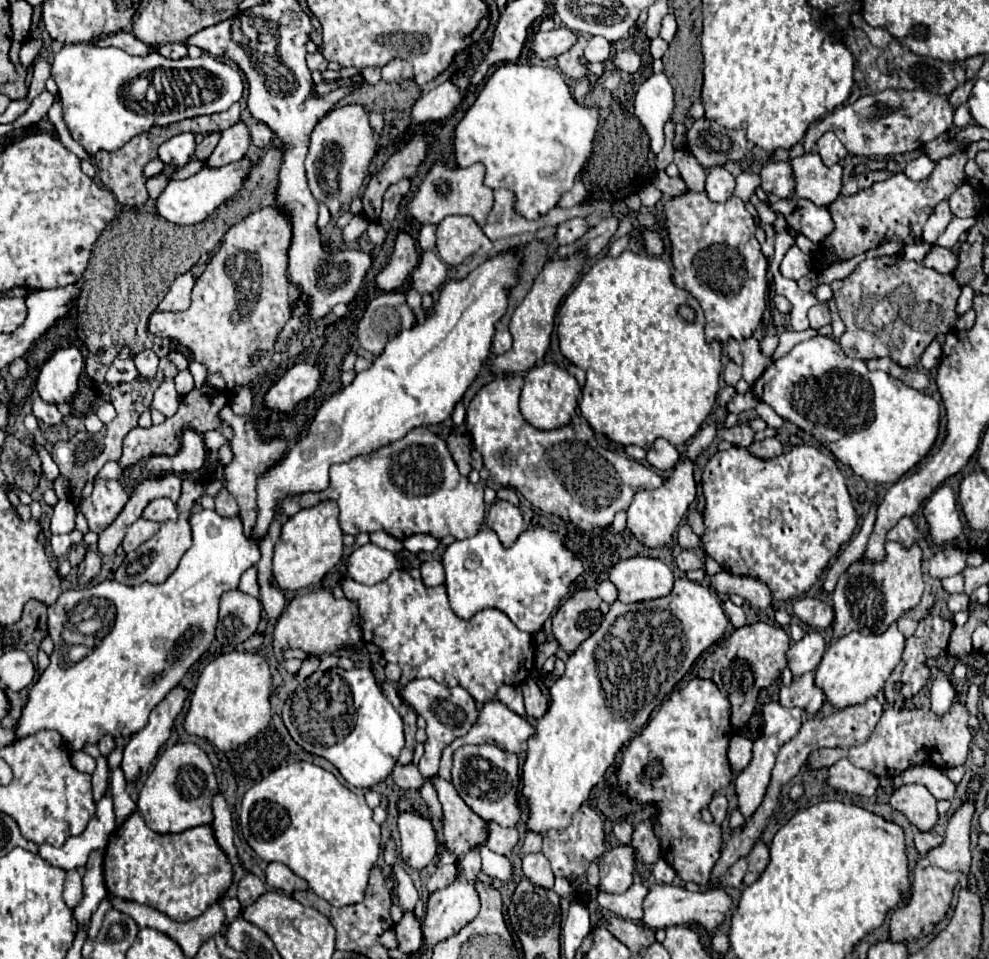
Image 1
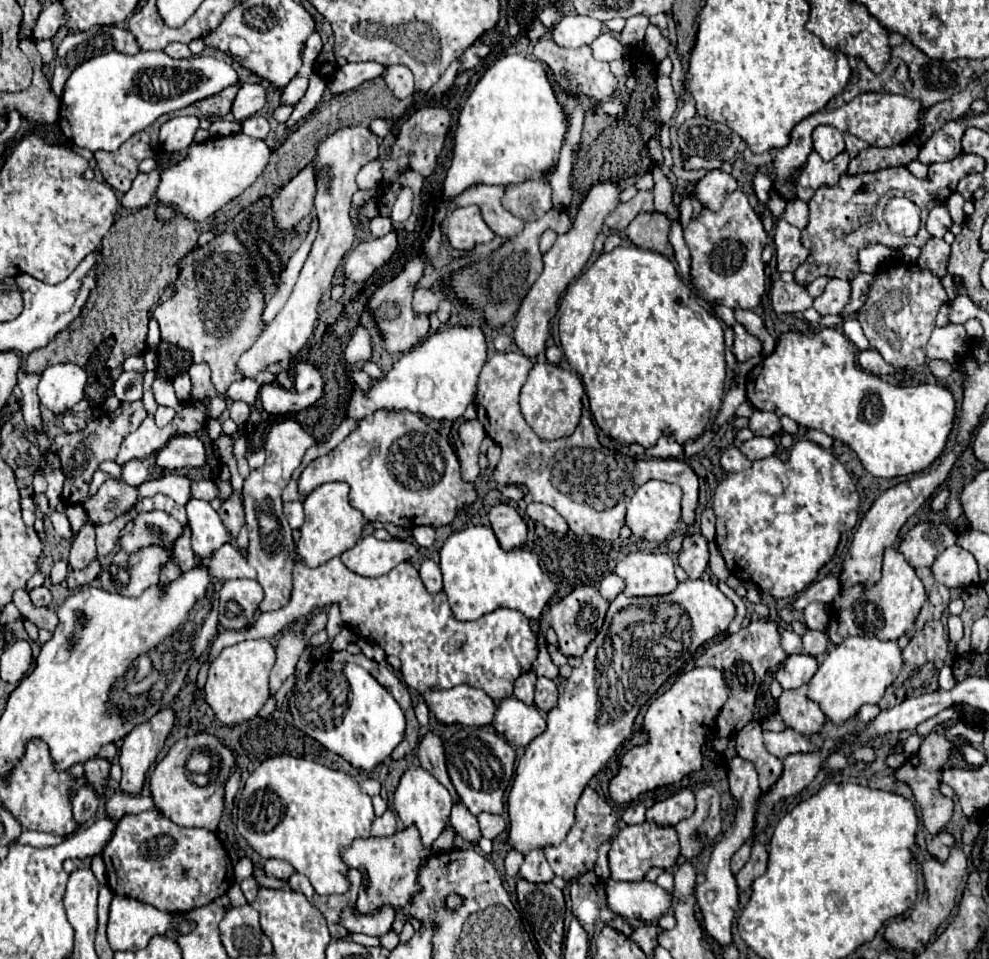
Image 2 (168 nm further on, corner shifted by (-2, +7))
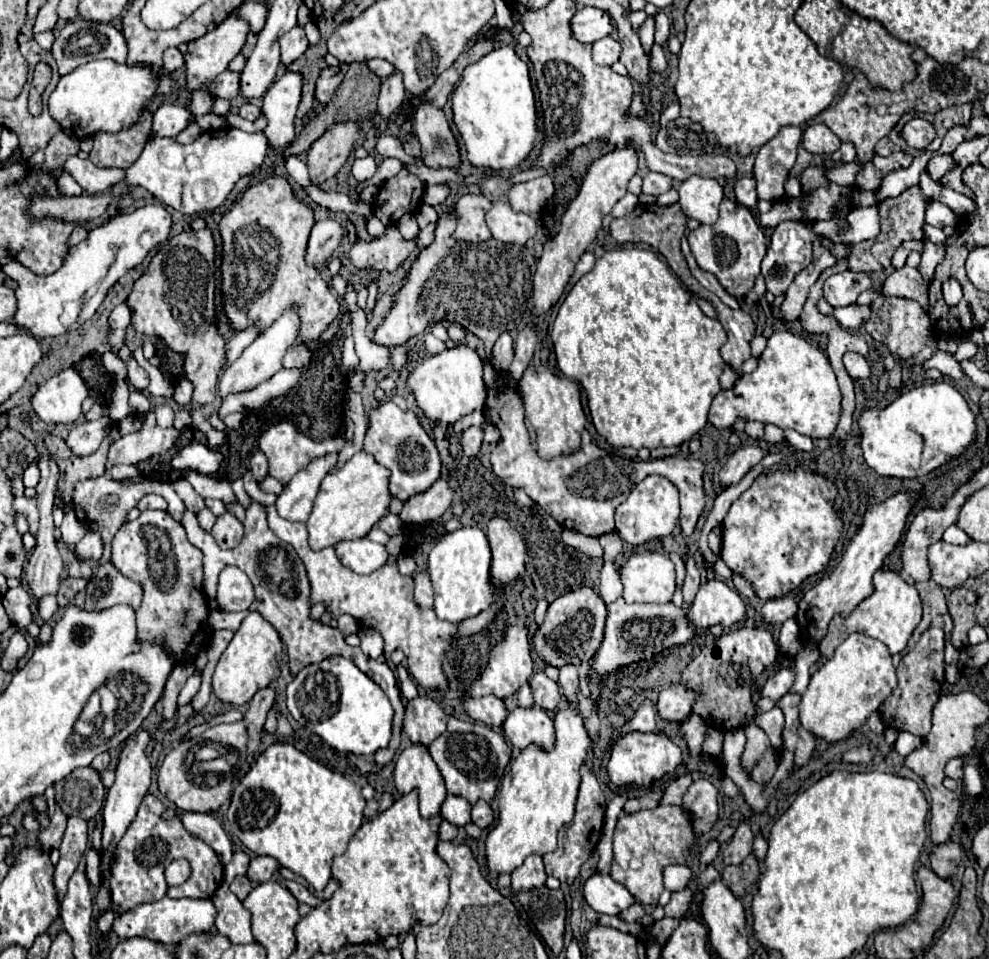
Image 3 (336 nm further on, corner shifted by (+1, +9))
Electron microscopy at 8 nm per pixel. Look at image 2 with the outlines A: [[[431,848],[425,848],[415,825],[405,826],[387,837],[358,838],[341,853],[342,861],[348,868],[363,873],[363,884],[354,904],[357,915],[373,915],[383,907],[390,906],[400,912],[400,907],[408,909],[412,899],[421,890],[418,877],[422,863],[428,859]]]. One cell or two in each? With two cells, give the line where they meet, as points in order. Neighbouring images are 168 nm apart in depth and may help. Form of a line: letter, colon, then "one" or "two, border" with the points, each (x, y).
A: one

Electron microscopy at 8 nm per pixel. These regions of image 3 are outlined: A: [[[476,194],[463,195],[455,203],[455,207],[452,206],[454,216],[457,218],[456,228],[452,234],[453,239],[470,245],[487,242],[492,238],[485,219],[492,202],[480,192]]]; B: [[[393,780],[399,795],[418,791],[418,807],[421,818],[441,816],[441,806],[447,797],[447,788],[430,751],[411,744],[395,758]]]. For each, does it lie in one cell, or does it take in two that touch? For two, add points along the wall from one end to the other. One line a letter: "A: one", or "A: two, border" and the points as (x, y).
A: one
B: one

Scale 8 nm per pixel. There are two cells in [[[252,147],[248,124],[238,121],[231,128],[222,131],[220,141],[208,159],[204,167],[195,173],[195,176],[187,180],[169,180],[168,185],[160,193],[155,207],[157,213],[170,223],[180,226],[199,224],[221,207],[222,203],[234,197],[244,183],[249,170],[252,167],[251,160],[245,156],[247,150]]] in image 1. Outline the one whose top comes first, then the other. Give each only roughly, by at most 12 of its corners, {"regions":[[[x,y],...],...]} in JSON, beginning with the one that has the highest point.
{"regions":[[[248,124],[222,131],[208,159],[216,169],[245,157],[252,147]],[[251,160],[169,180],[157,213],[199,224],[240,191]]]}

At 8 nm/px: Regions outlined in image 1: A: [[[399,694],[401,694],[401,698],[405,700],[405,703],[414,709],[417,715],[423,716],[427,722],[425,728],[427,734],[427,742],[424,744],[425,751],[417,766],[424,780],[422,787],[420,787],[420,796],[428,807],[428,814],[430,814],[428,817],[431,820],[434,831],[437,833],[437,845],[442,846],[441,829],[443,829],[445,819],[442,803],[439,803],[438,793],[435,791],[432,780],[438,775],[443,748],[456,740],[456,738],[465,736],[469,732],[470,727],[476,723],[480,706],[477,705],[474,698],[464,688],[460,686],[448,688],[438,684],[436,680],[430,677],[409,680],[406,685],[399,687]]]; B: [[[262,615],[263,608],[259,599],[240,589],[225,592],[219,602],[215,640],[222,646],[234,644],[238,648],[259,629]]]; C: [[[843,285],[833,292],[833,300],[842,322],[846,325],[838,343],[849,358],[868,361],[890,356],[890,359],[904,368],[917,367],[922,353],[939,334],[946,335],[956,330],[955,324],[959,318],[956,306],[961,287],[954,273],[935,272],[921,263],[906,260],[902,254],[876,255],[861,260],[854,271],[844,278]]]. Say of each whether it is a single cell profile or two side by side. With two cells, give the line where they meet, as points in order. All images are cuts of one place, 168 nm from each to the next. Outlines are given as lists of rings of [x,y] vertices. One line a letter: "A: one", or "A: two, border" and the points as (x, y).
A: one
B: one
C: one

